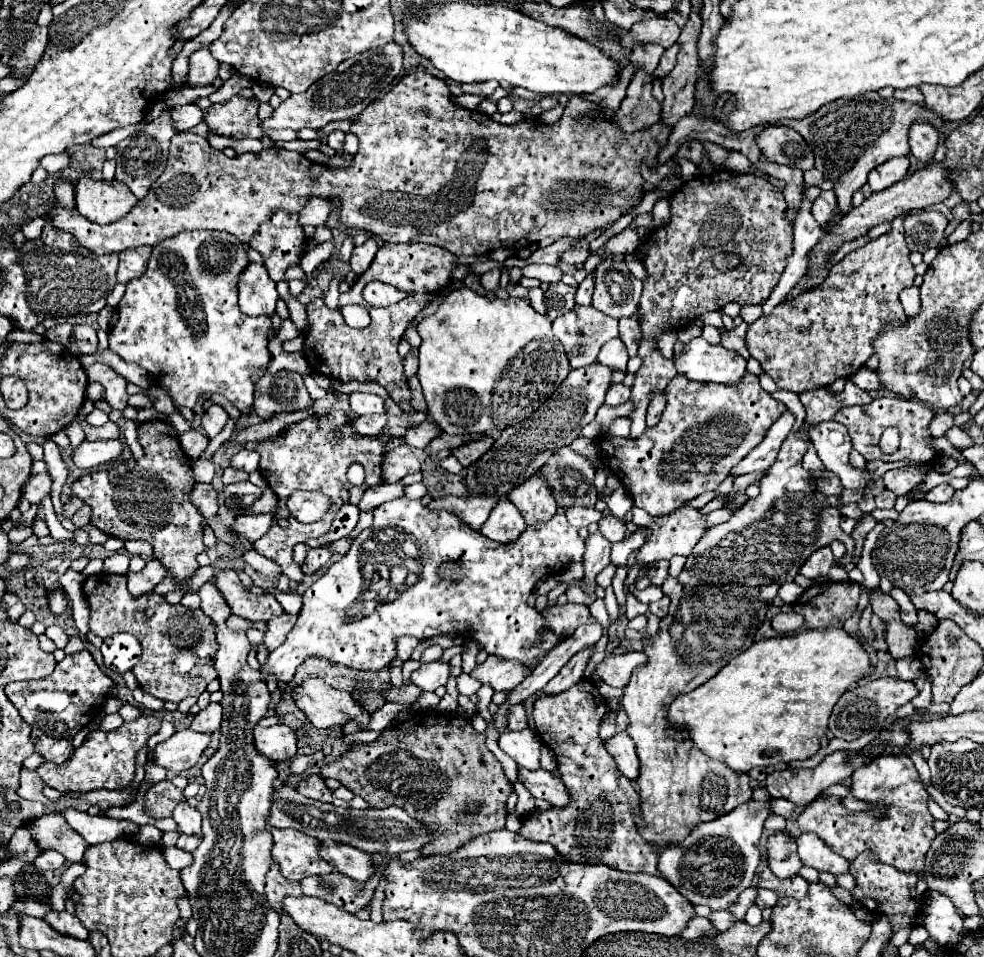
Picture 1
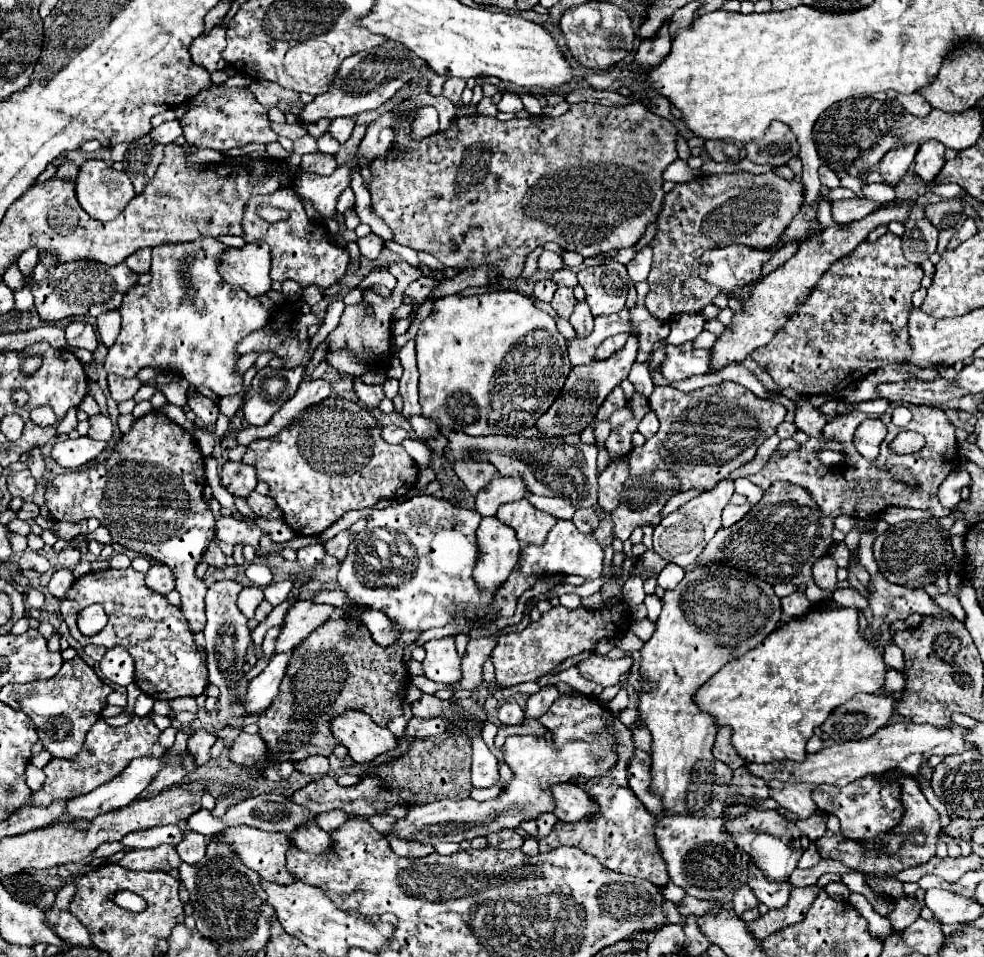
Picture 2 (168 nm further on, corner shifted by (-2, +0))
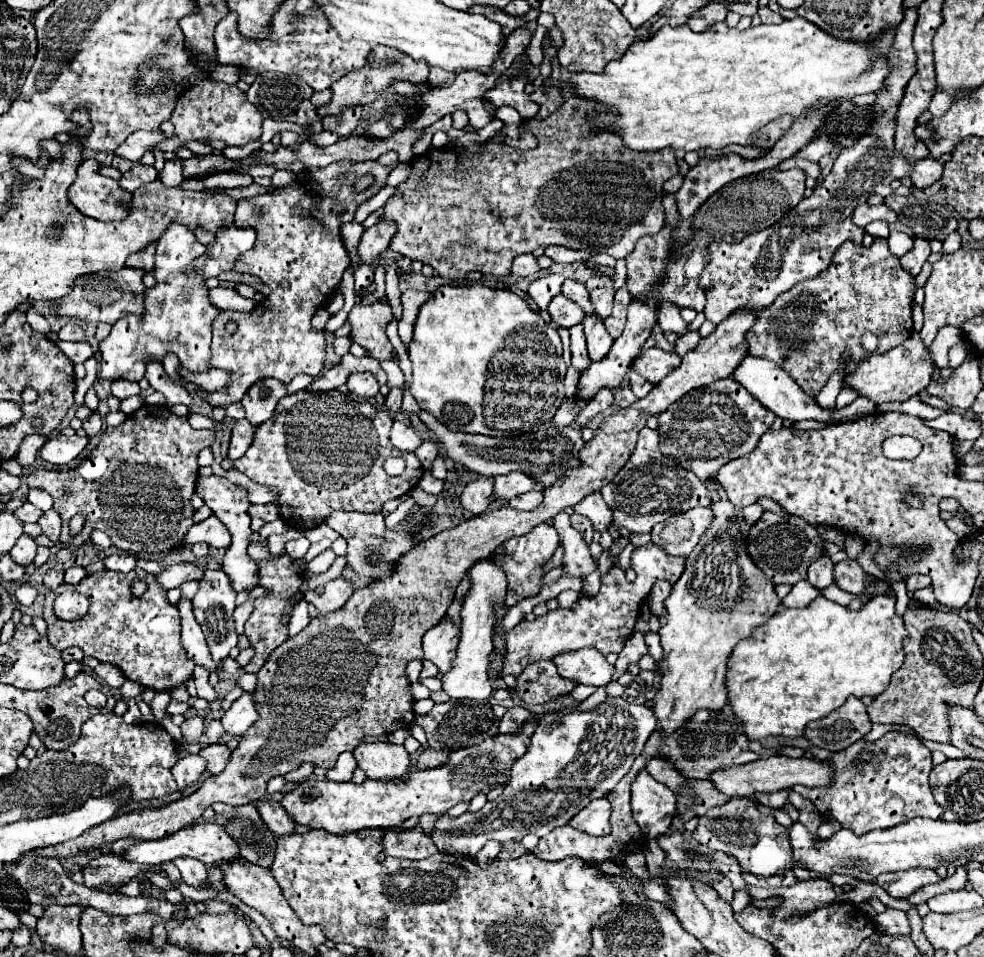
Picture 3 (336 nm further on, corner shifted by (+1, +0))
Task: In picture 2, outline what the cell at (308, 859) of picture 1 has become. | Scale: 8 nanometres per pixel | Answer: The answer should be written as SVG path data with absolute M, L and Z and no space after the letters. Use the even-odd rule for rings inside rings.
M230 827L222 833L220 841L232 843L232 849L242 857L242 861L260 873L262 879L288 885L296 877L286 869L286 851L292 841L286 833L268 833L256 827Z

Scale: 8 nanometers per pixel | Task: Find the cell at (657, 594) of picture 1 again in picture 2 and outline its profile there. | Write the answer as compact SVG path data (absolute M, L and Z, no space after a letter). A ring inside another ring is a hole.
M646 595L646 599L644 599L644 605L646 605L646 609L648 609L648 619L650 621L656 621L658 619L658 615L660 615L660 597L658 595Z

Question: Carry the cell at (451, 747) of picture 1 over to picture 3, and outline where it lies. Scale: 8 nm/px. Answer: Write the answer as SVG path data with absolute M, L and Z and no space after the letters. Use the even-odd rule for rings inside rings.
M425 749L419 755L419 769L427 769L427 767L439 767L439 763L447 761L449 751L435 751L435 749Z

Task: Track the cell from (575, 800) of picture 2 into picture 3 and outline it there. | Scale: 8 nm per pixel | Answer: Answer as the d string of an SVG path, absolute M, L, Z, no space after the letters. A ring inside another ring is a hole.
M595 799L595 803L589 803L587 809L579 811L579 815L575 815L575 819L571 819L571 827L593 835L593 837L601 837L601 835L609 835L611 833L611 805L607 799Z

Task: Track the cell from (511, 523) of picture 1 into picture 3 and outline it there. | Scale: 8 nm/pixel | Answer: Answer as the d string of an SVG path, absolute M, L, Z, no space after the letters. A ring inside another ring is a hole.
M483 559L475 563L469 571L471 577L471 589L465 597L463 609L461 609L461 641L455 653L455 659L451 661L451 669L441 677L443 681L443 691L451 699L475 699L475 701L485 701L493 687L487 679L487 667L489 667L489 653L493 651L491 643L491 633L493 633L493 605L499 603L503 605L503 595L505 595L505 575L491 563L489 559Z

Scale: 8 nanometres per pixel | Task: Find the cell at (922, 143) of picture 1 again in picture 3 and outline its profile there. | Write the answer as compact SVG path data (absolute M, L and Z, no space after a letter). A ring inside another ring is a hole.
M933 157L921 159L911 171L913 187L917 187L917 189L929 187L929 185L933 185L935 181L941 179L941 173L943 173L943 165L937 159L933 159Z

